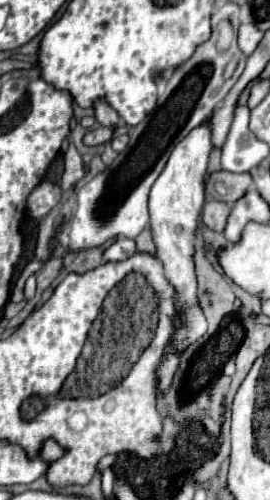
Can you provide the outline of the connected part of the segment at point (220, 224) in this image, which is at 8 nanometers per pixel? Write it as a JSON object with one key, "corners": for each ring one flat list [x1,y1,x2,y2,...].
{"corners":[[206,201,204,209,202,209,202,221,208,229,214,231,224,231,226,227,226,219,228,219,230,207,222,201]]}

